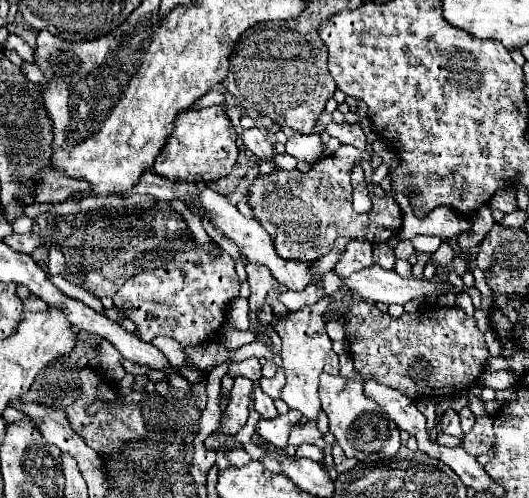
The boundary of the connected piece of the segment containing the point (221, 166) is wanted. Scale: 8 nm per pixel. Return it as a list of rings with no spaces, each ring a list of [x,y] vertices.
[[[213,105],[205,109],[185,109],[177,113],[173,121],[173,131],[167,137],[161,153],[155,159],[153,171],[171,181],[215,181],[227,177],[237,161],[239,149],[235,139],[235,127],[225,113],[225,107]]]

